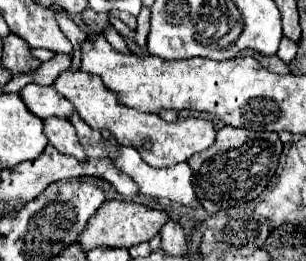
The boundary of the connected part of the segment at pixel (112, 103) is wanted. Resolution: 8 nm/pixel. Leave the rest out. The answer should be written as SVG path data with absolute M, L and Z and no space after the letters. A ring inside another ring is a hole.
M82 70L62 72L54 80L52 88L56 92L60 92L62 96L66 96L76 106L80 118L88 126L92 126L94 130L102 130L102 128L110 130L110 134L116 136L118 144L128 144L128 146L138 148L142 158L148 164L152 162L154 168L164 168L164 166L174 166L174 164L186 162L192 154L202 152L204 148L210 148L212 142L216 140L216 126L214 126L212 120L190 116L190 118L178 118L178 122L174 122L174 124L164 124L164 120L156 114L136 112L134 108L120 104L118 94L112 92L110 88L106 88L102 84L100 76L94 76L94 74L88 74L88 72L82 72ZM144 138L152 140L152 150L150 152L144 150Z

